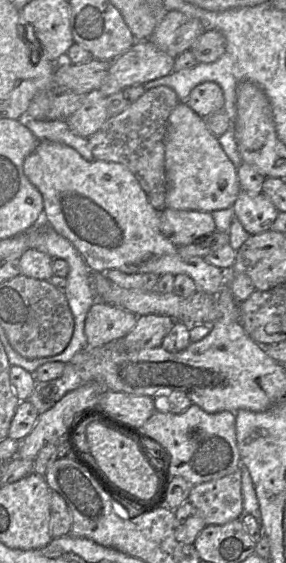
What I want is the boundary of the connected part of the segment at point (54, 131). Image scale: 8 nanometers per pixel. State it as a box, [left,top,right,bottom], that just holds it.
[22,117,94,161]

